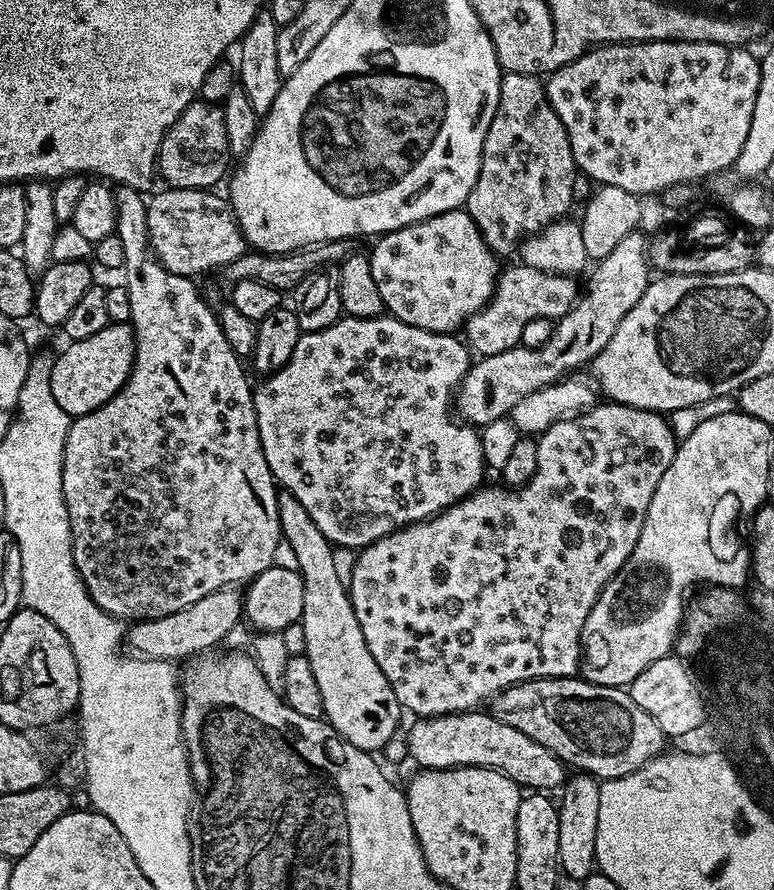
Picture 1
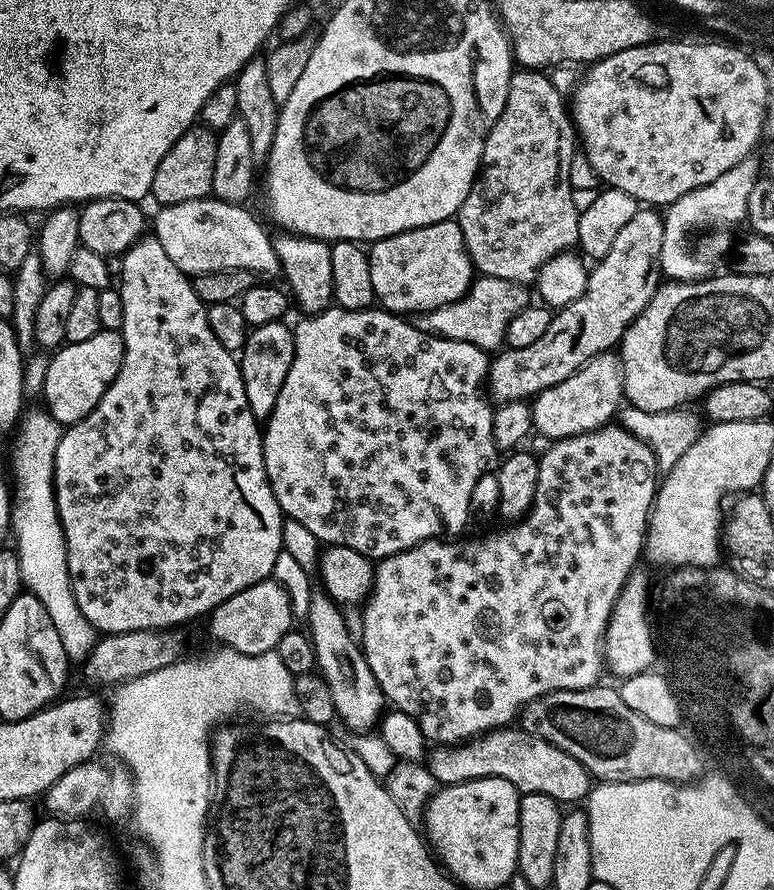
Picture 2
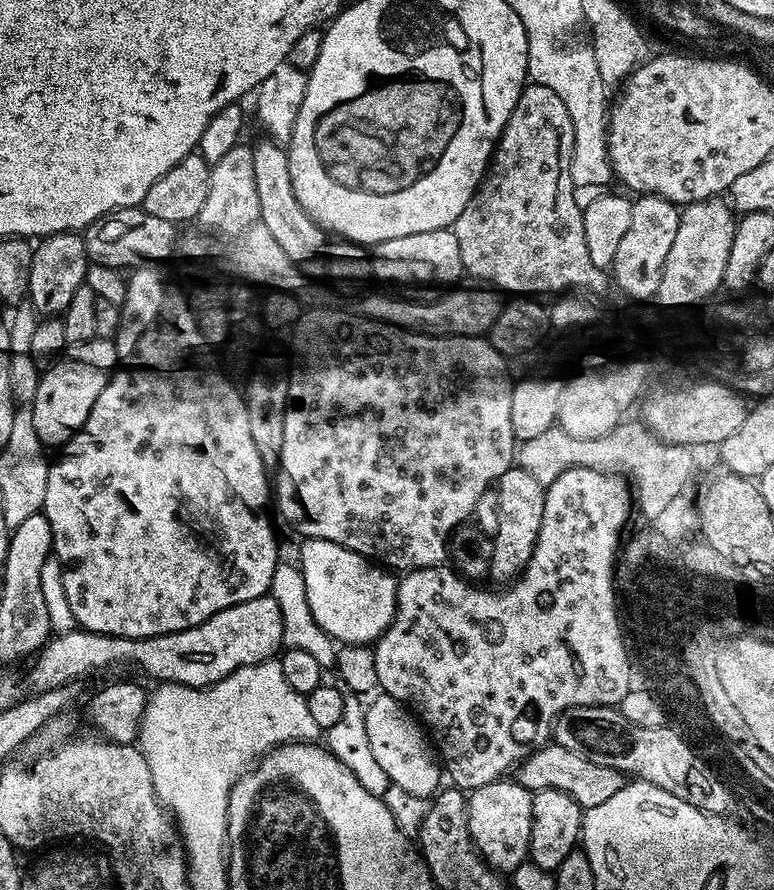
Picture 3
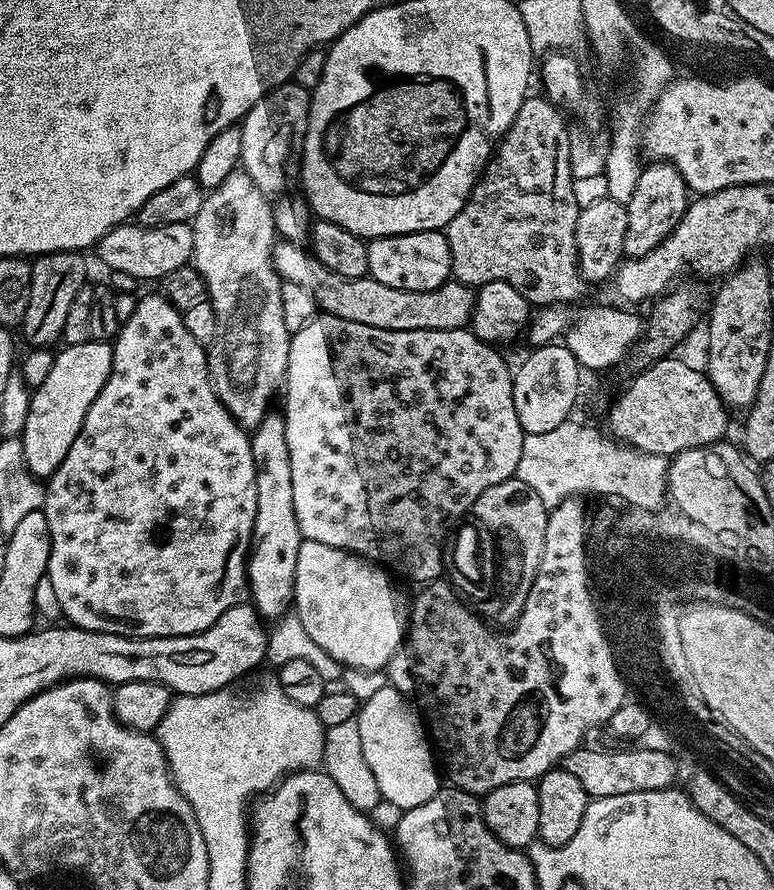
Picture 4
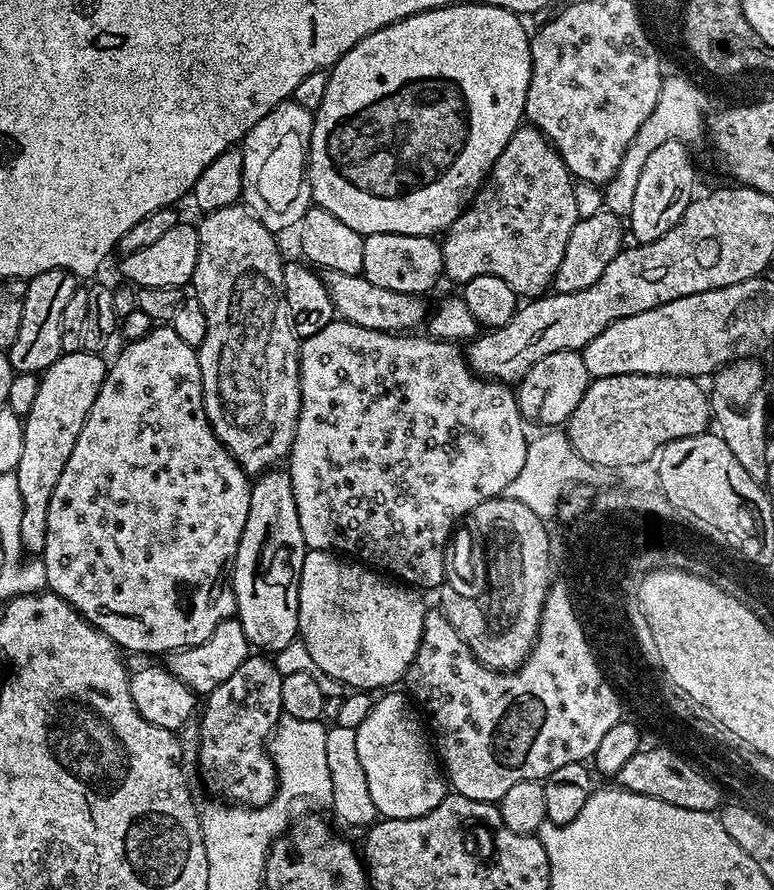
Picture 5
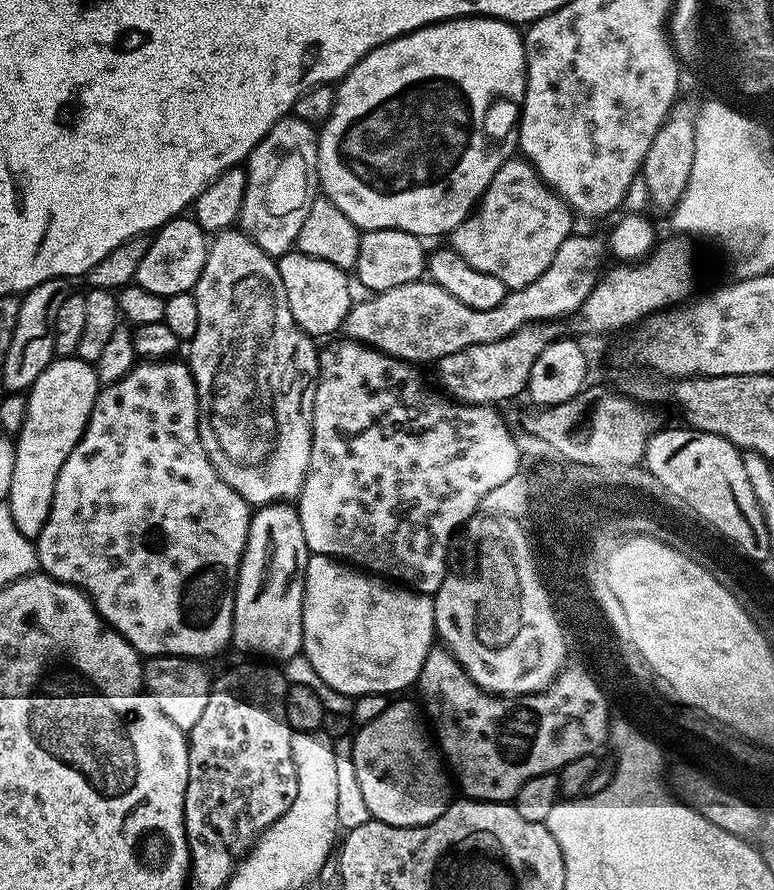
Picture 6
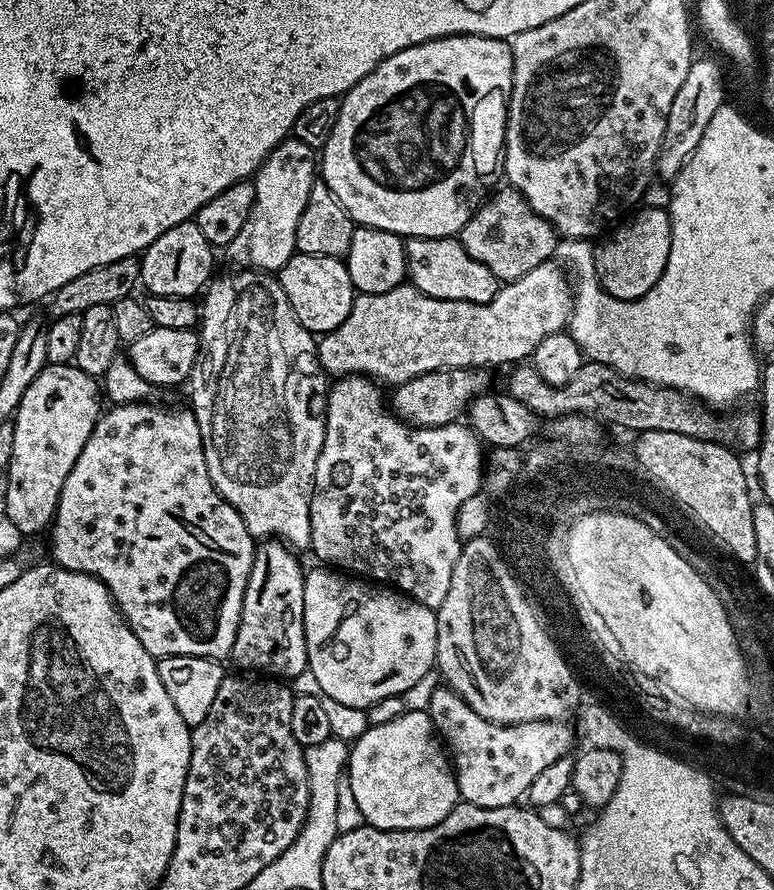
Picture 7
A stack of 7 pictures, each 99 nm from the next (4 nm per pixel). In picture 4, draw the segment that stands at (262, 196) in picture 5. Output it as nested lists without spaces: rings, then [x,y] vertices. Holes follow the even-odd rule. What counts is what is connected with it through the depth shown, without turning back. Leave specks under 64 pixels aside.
[[[294,82],[280,84],[272,92],[267,92],[252,107],[242,123],[242,171],[250,174],[254,186],[262,190],[269,198],[276,198],[285,191],[288,179],[294,176],[298,168],[298,157],[304,147],[304,135],[308,125],[308,115],[312,98],[309,89]]]

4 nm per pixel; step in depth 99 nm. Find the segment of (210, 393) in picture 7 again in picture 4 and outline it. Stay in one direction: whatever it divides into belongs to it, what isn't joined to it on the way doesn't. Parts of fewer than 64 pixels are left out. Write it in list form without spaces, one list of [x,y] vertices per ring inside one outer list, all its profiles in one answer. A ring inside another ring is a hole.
[[[242,170],[232,172],[222,186],[211,189],[202,202],[202,210],[191,222],[194,234],[191,263],[202,274],[208,291],[208,299],[214,306],[214,318],[218,318],[218,334],[214,342],[207,345],[208,373],[214,390],[226,406],[226,410],[240,423],[241,428],[257,428],[262,418],[273,407],[272,399],[277,399],[288,375],[288,355],[291,335],[282,322],[282,281],[274,270],[272,247],[278,233],[272,217],[273,201],[264,195],[258,186]]]

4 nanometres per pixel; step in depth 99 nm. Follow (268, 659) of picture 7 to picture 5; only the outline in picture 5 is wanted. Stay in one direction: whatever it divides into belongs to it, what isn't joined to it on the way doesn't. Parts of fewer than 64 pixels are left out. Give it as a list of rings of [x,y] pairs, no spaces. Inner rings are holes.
[[[283,467],[269,468],[251,481],[250,510],[246,514],[246,526],[238,542],[238,554],[234,558],[232,579],[236,590],[236,614],[249,645],[264,654],[275,654],[297,639],[298,594],[300,575],[306,545],[302,538],[302,522],[298,522],[298,506],[294,502],[294,490],[290,474]]]

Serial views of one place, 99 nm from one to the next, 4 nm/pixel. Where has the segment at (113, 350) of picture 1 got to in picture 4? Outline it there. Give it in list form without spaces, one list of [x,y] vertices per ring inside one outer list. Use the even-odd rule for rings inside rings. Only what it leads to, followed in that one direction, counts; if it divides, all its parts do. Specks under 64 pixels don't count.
[[[91,339],[61,349],[56,352],[46,382],[32,392],[30,414],[26,414],[26,426],[19,435],[26,466],[37,478],[52,476],[62,458],[70,454],[70,446],[74,446],[74,438],[78,438],[86,414],[102,386],[106,386],[106,378],[110,378],[112,369],[112,344],[107,340]]]

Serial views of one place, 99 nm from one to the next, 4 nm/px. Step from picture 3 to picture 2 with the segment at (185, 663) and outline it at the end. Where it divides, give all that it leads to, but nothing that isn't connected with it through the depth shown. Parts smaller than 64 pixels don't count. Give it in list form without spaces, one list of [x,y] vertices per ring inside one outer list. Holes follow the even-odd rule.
[[[271,578],[259,580],[254,586],[226,598],[226,602],[222,602],[210,613],[208,622],[217,645],[233,648],[242,654],[273,651],[280,639],[294,628],[290,598],[286,590],[282,590],[282,586]]]

